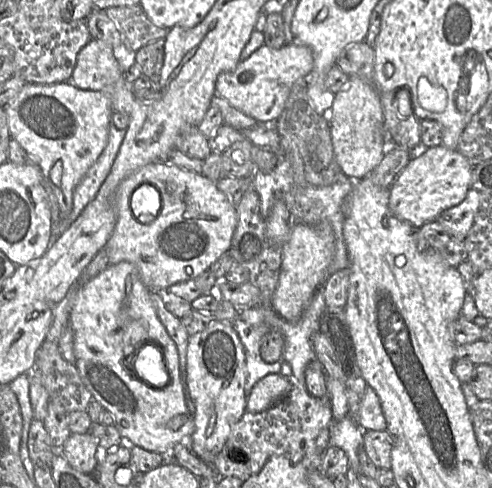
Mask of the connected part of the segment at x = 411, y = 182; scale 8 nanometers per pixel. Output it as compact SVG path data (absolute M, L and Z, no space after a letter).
M444 145L419 148L390 188L389 209L418 230L465 199L472 187L472 168L459 150L451 150Z

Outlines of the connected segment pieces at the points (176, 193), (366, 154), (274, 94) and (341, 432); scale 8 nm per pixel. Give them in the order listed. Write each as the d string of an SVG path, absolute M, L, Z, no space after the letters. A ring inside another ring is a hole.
M165 161L147 164L130 173L122 180L115 194L117 220L105 249L109 265L122 261L132 263L141 281L152 292L165 292L171 285L195 280L203 274L223 254L227 253L237 226L237 211L213 182L199 173L184 170ZM142 184L155 186L161 197L159 214L149 223L139 222L132 213L130 200L134 190Z
M350 76L344 88L335 94L329 113L324 113L330 126L334 160L353 181L367 177L381 162L388 146L384 129L383 107L375 87L358 76Z
M265 44L235 70L221 73L216 80L216 94L261 124L272 124L280 117L294 83L307 76L314 66L312 50L306 44L285 44L273 49Z
M349 415L339 421L333 419L330 445L344 450L348 457L349 467L357 471L359 471L359 451L364 443L363 433L363 429Z

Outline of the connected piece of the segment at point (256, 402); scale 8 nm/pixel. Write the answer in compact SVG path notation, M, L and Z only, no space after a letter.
M281 373L269 374L259 380L247 398L246 410L258 413L282 399L292 387L291 381Z

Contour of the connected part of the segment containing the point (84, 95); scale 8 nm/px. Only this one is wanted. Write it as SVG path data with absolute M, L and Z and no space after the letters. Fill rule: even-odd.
M70 81L55 84L27 83L3 108L7 115L11 138L19 143L39 167L45 183L57 199L60 217L68 217L73 207L76 186L107 145L109 121L114 112L110 96L103 91L79 89ZM56 162L62 164L60 185L54 184L50 178L50 171Z

